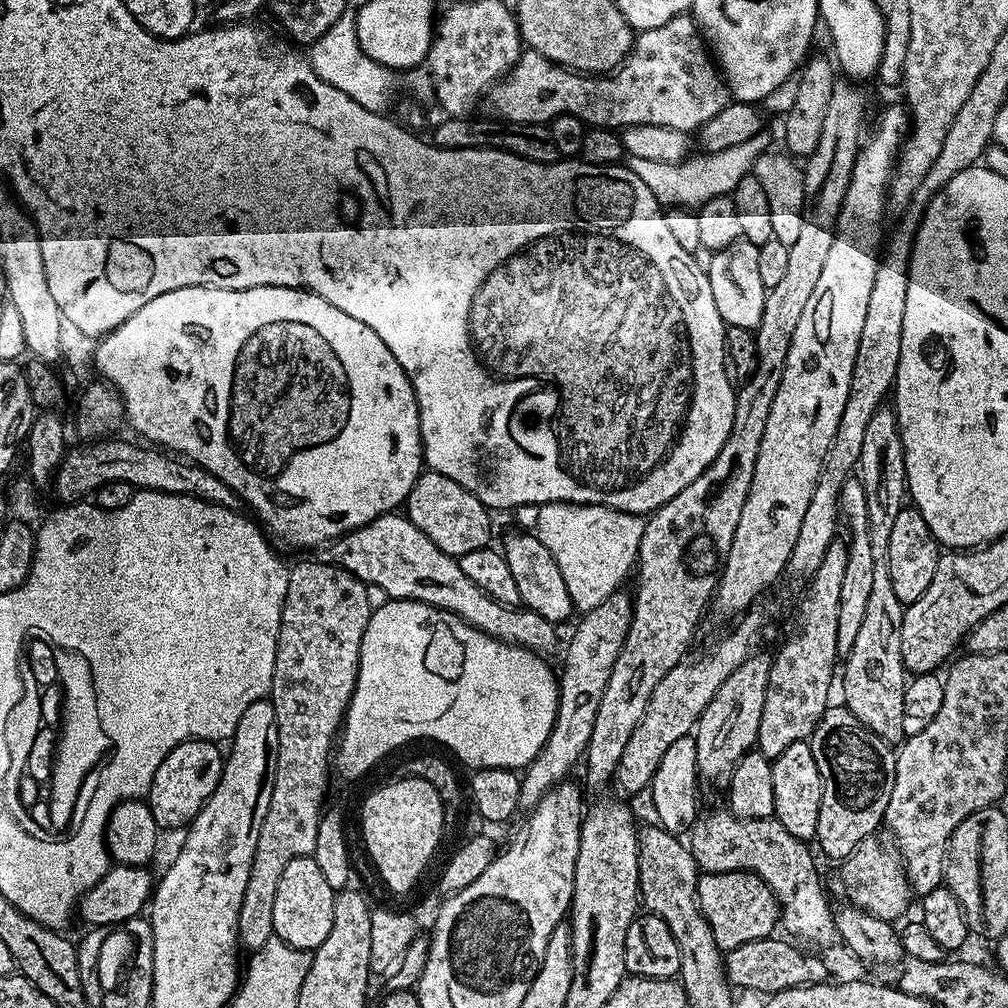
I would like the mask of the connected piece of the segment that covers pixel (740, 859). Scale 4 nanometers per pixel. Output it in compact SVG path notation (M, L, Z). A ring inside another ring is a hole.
M731 810L724 812L712 812L708 817L697 819L690 829L690 847L692 856L696 860L696 866L701 873L706 872L753 872L770 886L770 890L776 896L780 904L780 924L789 932L789 937L803 942L805 945L813 944L816 948L828 948L832 943L837 943L838 935L835 930L836 917L833 905L828 905L828 896L824 893L824 884L820 881L820 872L808 853L809 845L805 841L794 838L786 830L786 826L779 824L775 818L766 820L742 820L735 816Z

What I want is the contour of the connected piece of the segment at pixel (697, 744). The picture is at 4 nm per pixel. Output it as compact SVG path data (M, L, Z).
M757 650L718 686L718 694L710 698L710 706L702 710L700 720L694 729L694 747L698 750L698 770L701 781L709 780L720 790L727 789L734 774L734 766L747 752L756 748L758 726L762 722L764 692L768 688L768 672L772 669L772 656Z

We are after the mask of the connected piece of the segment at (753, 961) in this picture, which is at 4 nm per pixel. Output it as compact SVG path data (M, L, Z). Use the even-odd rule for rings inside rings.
M787 939L755 940L738 946L724 956L724 972L733 989L749 988L752 992L771 994L787 988L797 988L803 984L823 984L829 979L828 968L816 956L807 956L803 947ZM792 943L792 944L787 944ZM800 947L800 948L795 948Z

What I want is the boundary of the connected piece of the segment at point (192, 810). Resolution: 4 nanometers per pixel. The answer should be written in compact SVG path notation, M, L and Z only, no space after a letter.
M187 740L167 752L162 766L156 768L154 782L148 785L146 803L160 830L183 829L204 809L224 772L225 757L216 748L219 747L211 740Z

